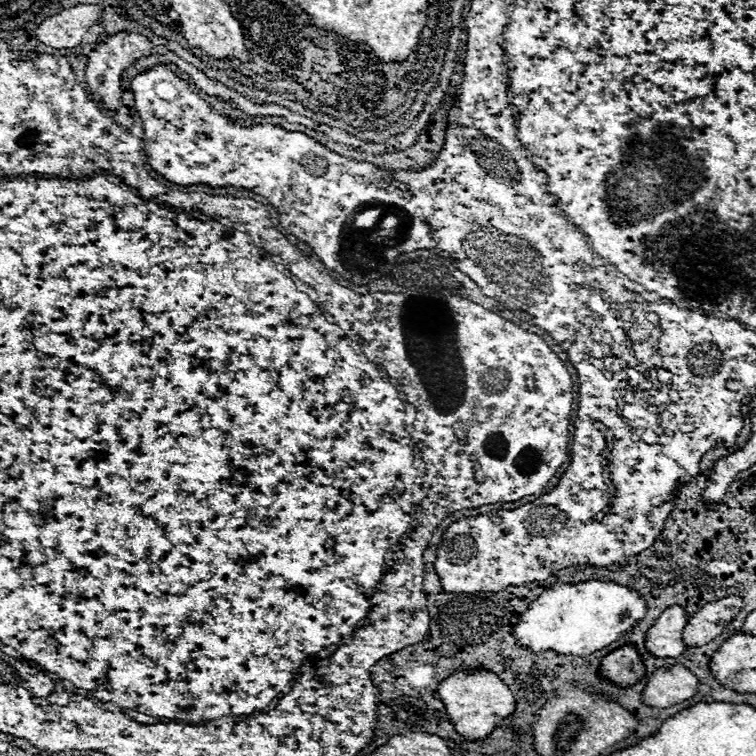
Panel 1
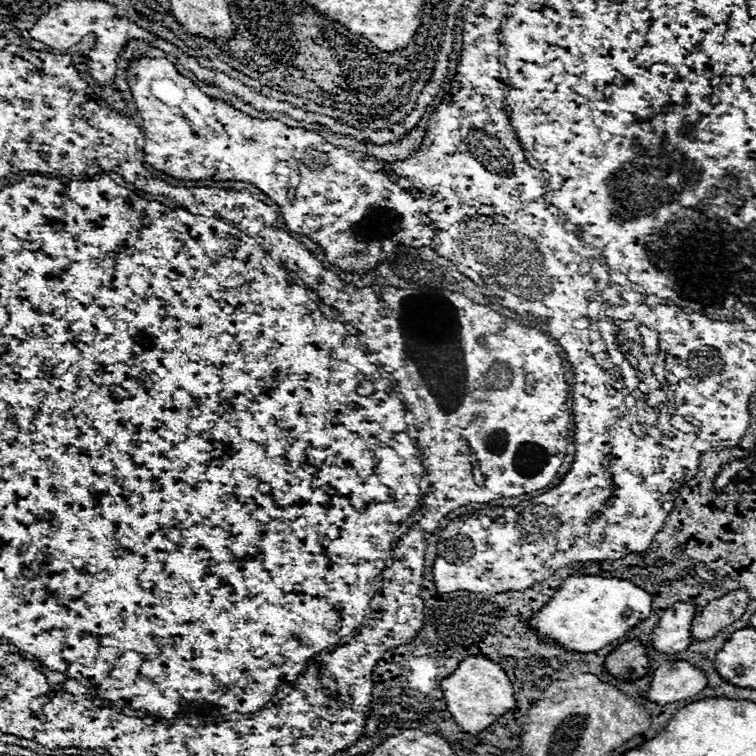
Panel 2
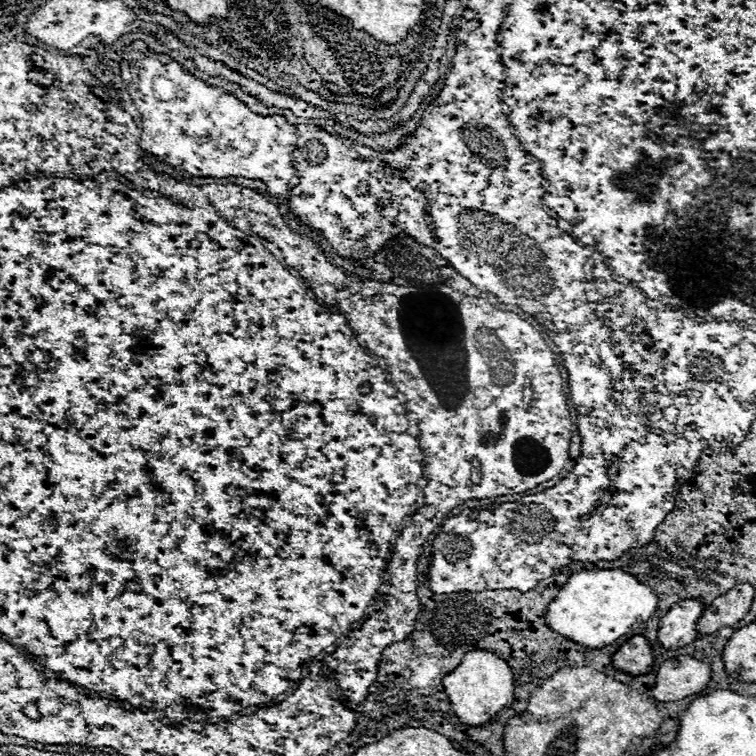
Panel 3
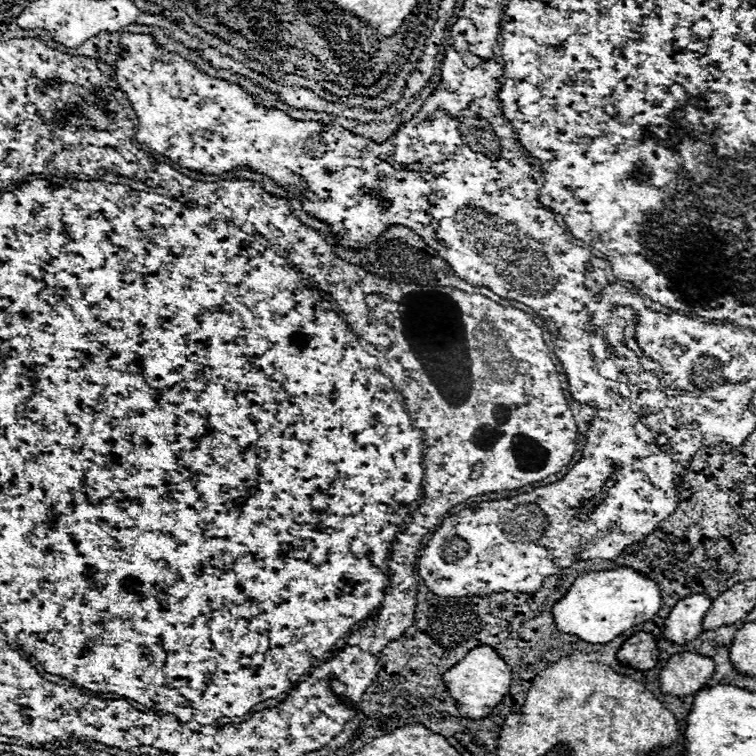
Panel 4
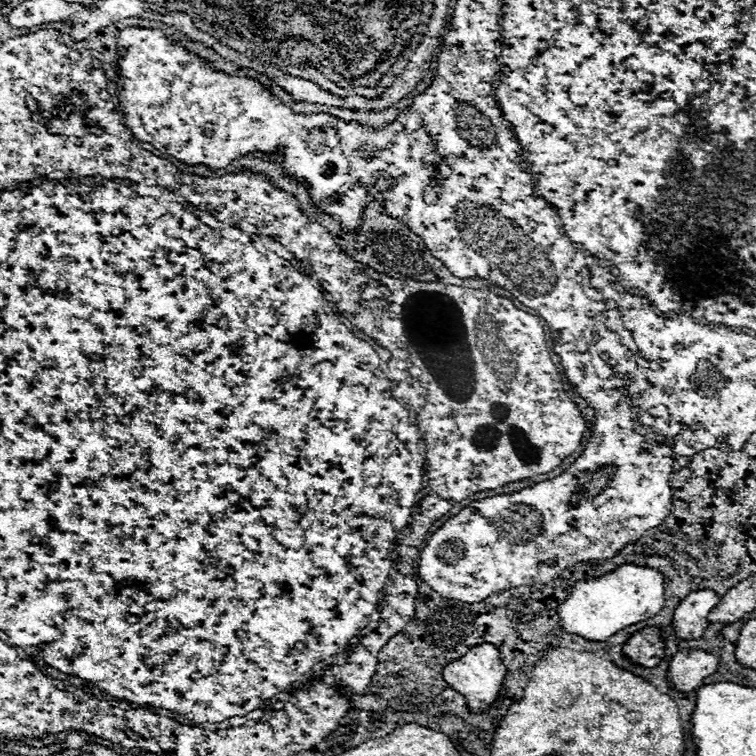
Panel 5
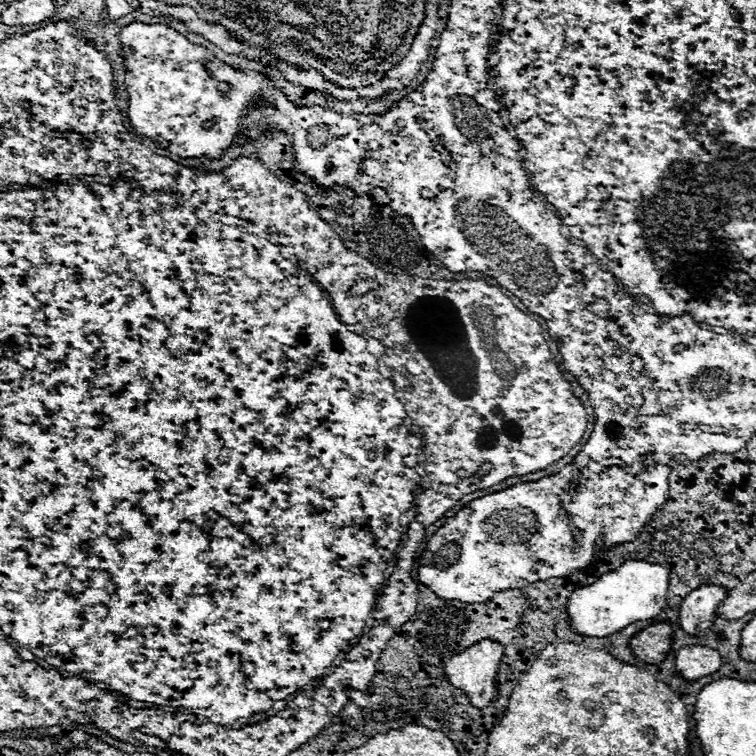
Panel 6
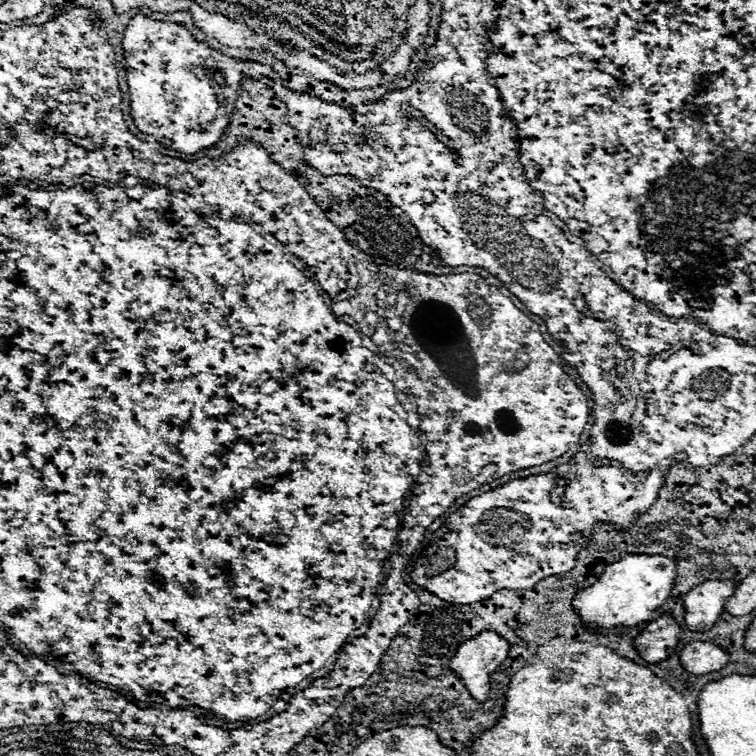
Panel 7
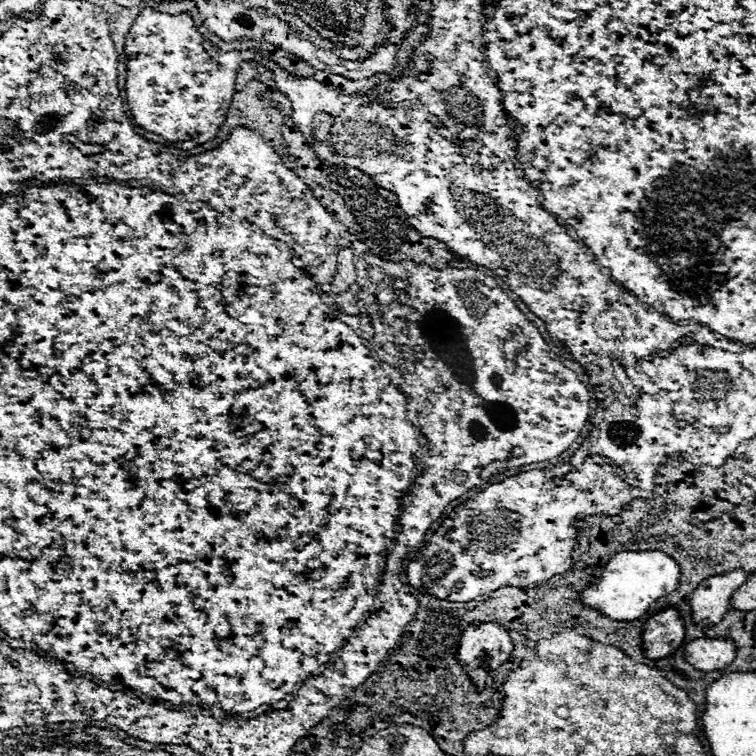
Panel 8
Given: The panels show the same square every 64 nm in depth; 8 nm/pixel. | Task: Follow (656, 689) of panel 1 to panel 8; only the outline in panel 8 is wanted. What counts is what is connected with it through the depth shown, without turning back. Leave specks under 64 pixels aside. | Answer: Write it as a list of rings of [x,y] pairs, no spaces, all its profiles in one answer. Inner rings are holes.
[[[698,638],[686,646],[686,660],[704,672],[720,670],[734,658],[736,642],[728,638]]]

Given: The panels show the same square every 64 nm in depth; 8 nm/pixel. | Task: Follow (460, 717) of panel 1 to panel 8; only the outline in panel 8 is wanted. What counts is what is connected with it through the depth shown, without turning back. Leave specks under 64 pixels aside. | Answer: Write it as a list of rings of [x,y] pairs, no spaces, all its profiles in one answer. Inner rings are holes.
[[[484,622],[484,624],[470,624],[460,640],[458,660],[468,668],[470,678],[482,688],[486,680],[484,668],[478,668],[478,658],[488,656],[490,668],[498,668],[504,664],[514,650],[512,638],[508,630],[498,622]]]

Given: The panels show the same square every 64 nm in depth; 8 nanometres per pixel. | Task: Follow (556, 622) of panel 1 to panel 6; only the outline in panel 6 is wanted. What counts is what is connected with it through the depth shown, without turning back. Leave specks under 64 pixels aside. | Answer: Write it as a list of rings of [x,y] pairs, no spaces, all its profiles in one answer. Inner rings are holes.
[[[626,560],[616,570],[602,574],[590,586],[578,586],[566,606],[566,612],[572,618],[572,628],[584,636],[604,638],[622,628],[638,622],[652,620],[664,610],[666,594],[670,582],[668,564],[650,564],[644,560]]]

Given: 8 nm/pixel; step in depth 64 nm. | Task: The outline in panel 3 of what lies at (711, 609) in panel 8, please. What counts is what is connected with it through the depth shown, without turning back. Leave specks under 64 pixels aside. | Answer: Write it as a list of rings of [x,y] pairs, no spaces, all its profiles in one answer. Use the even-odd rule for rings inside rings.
[[[696,598],[676,602],[660,622],[658,642],[664,648],[674,650],[674,648],[682,648],[690,644],[692,640],[696,640],[698,636],[696,622],[700,620],[704,610],[706,606]]]

